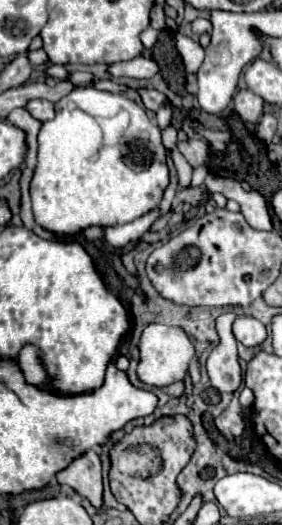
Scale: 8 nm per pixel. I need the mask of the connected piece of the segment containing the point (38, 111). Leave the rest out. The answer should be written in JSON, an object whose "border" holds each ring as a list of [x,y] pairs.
{"border":[[[32,99],[32,101],[28,101],[26,103],[26,109],[40,123],[50,121],[54,117],[54,105],[50,101],[44,101],[44,99]]]}

